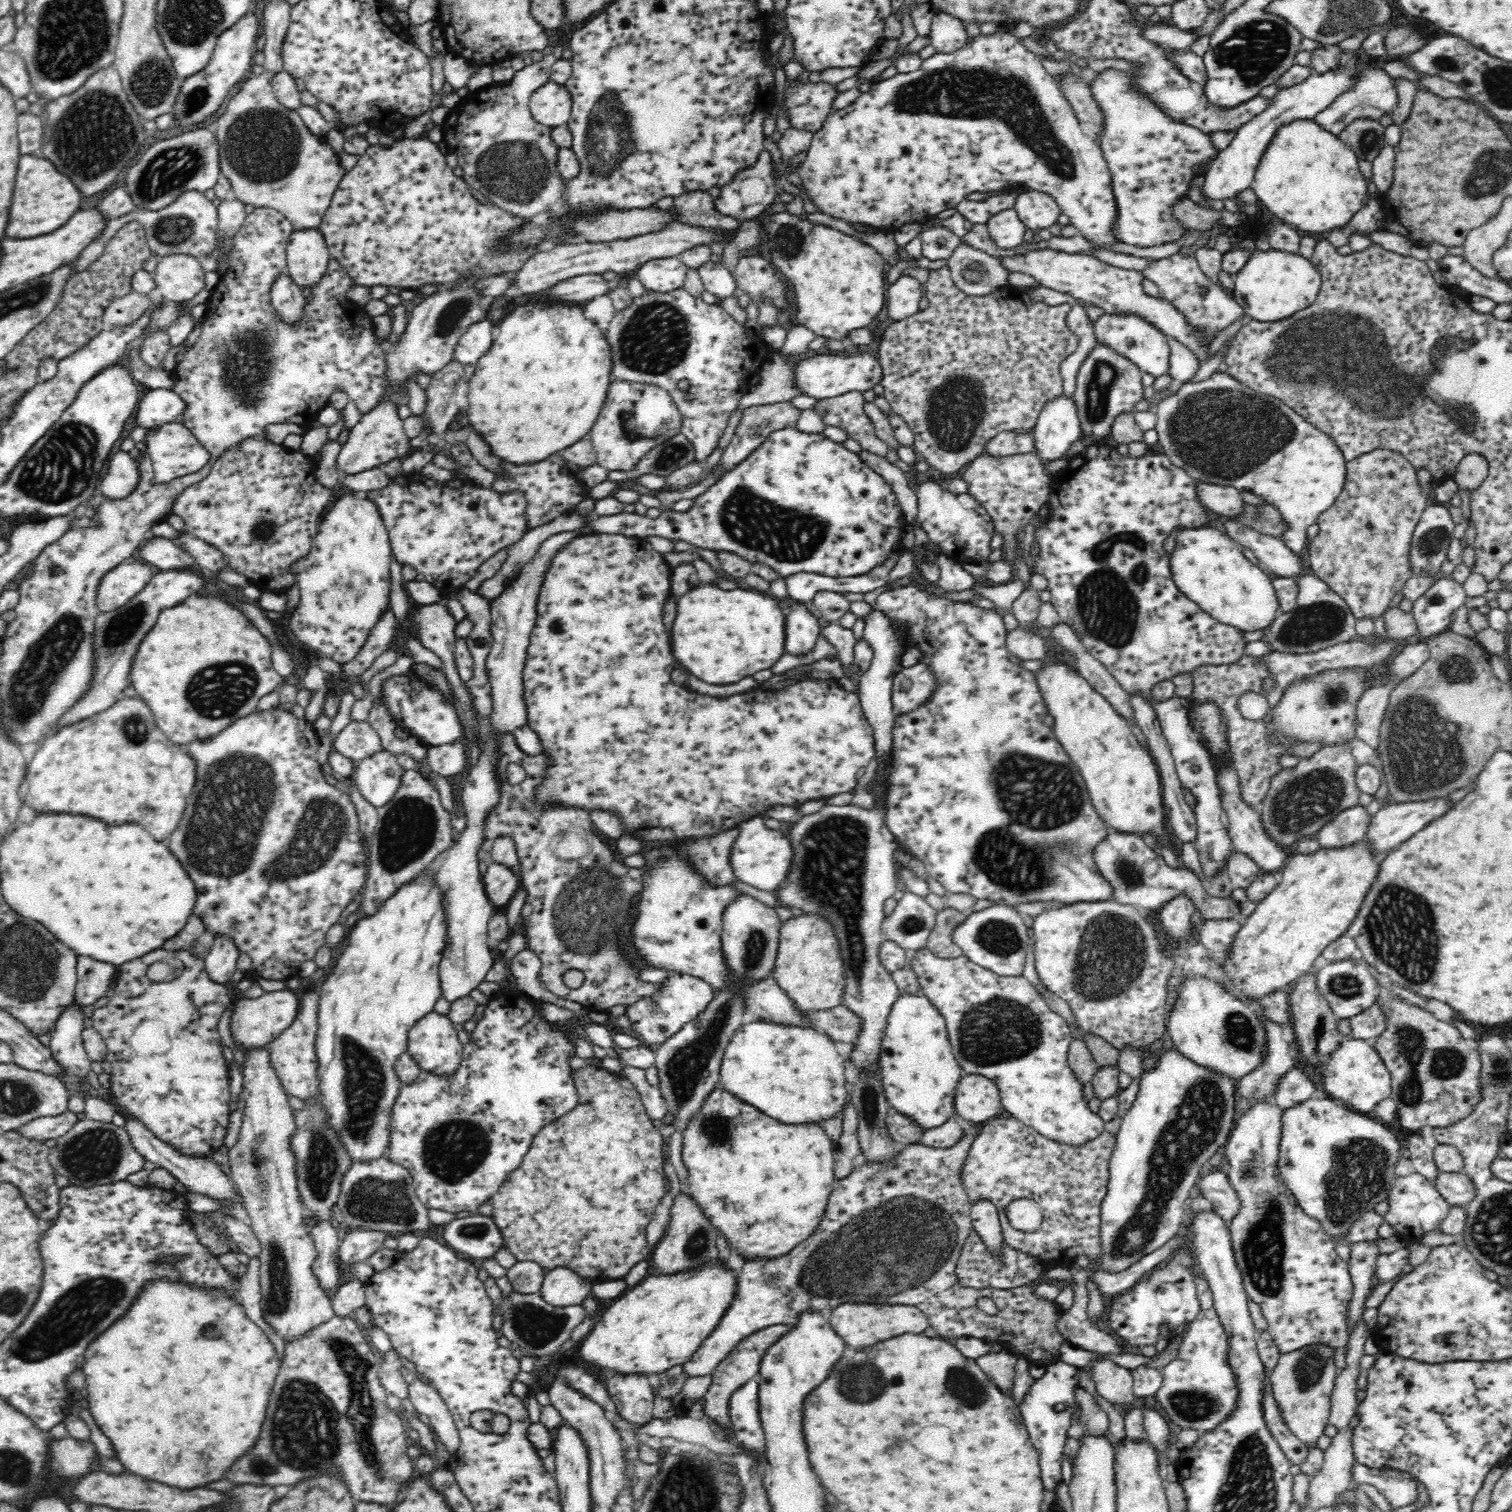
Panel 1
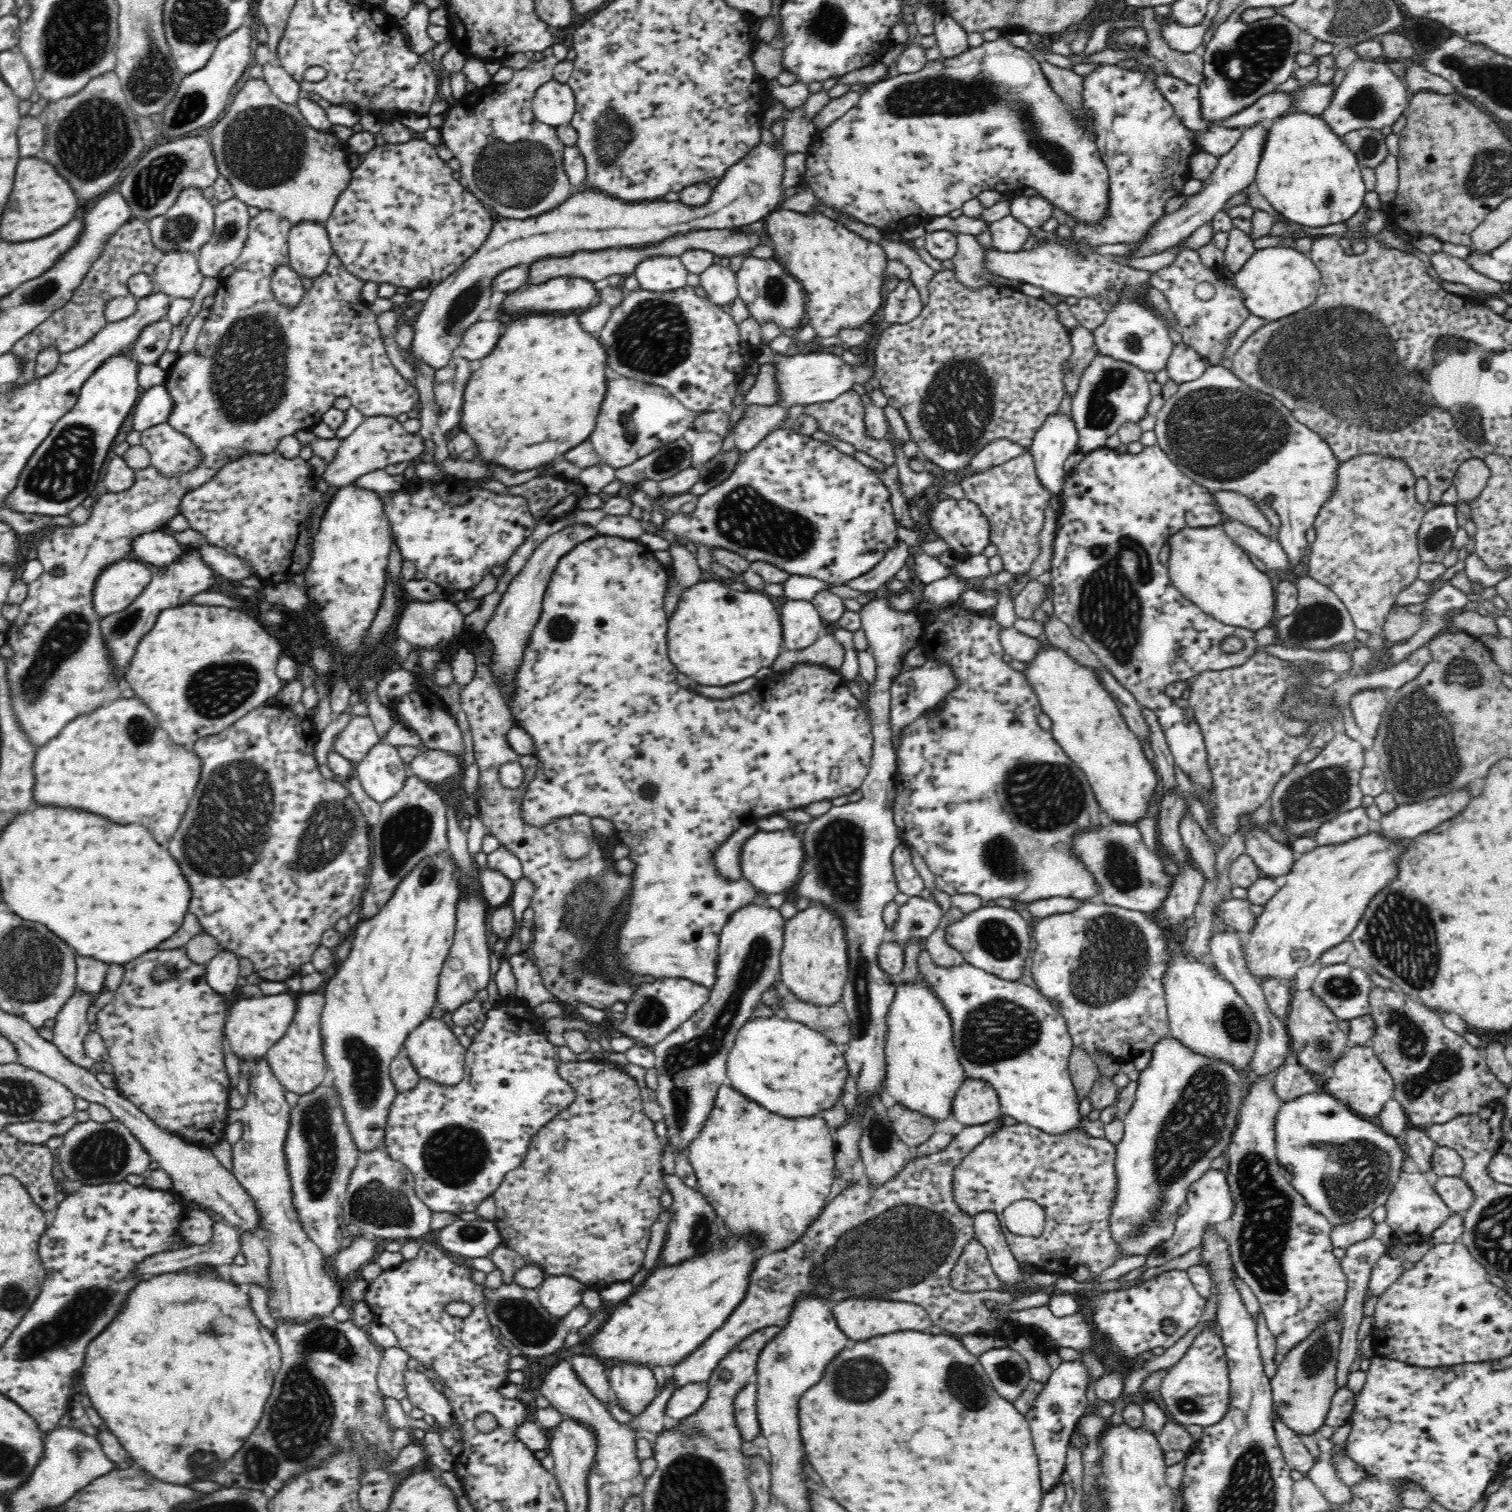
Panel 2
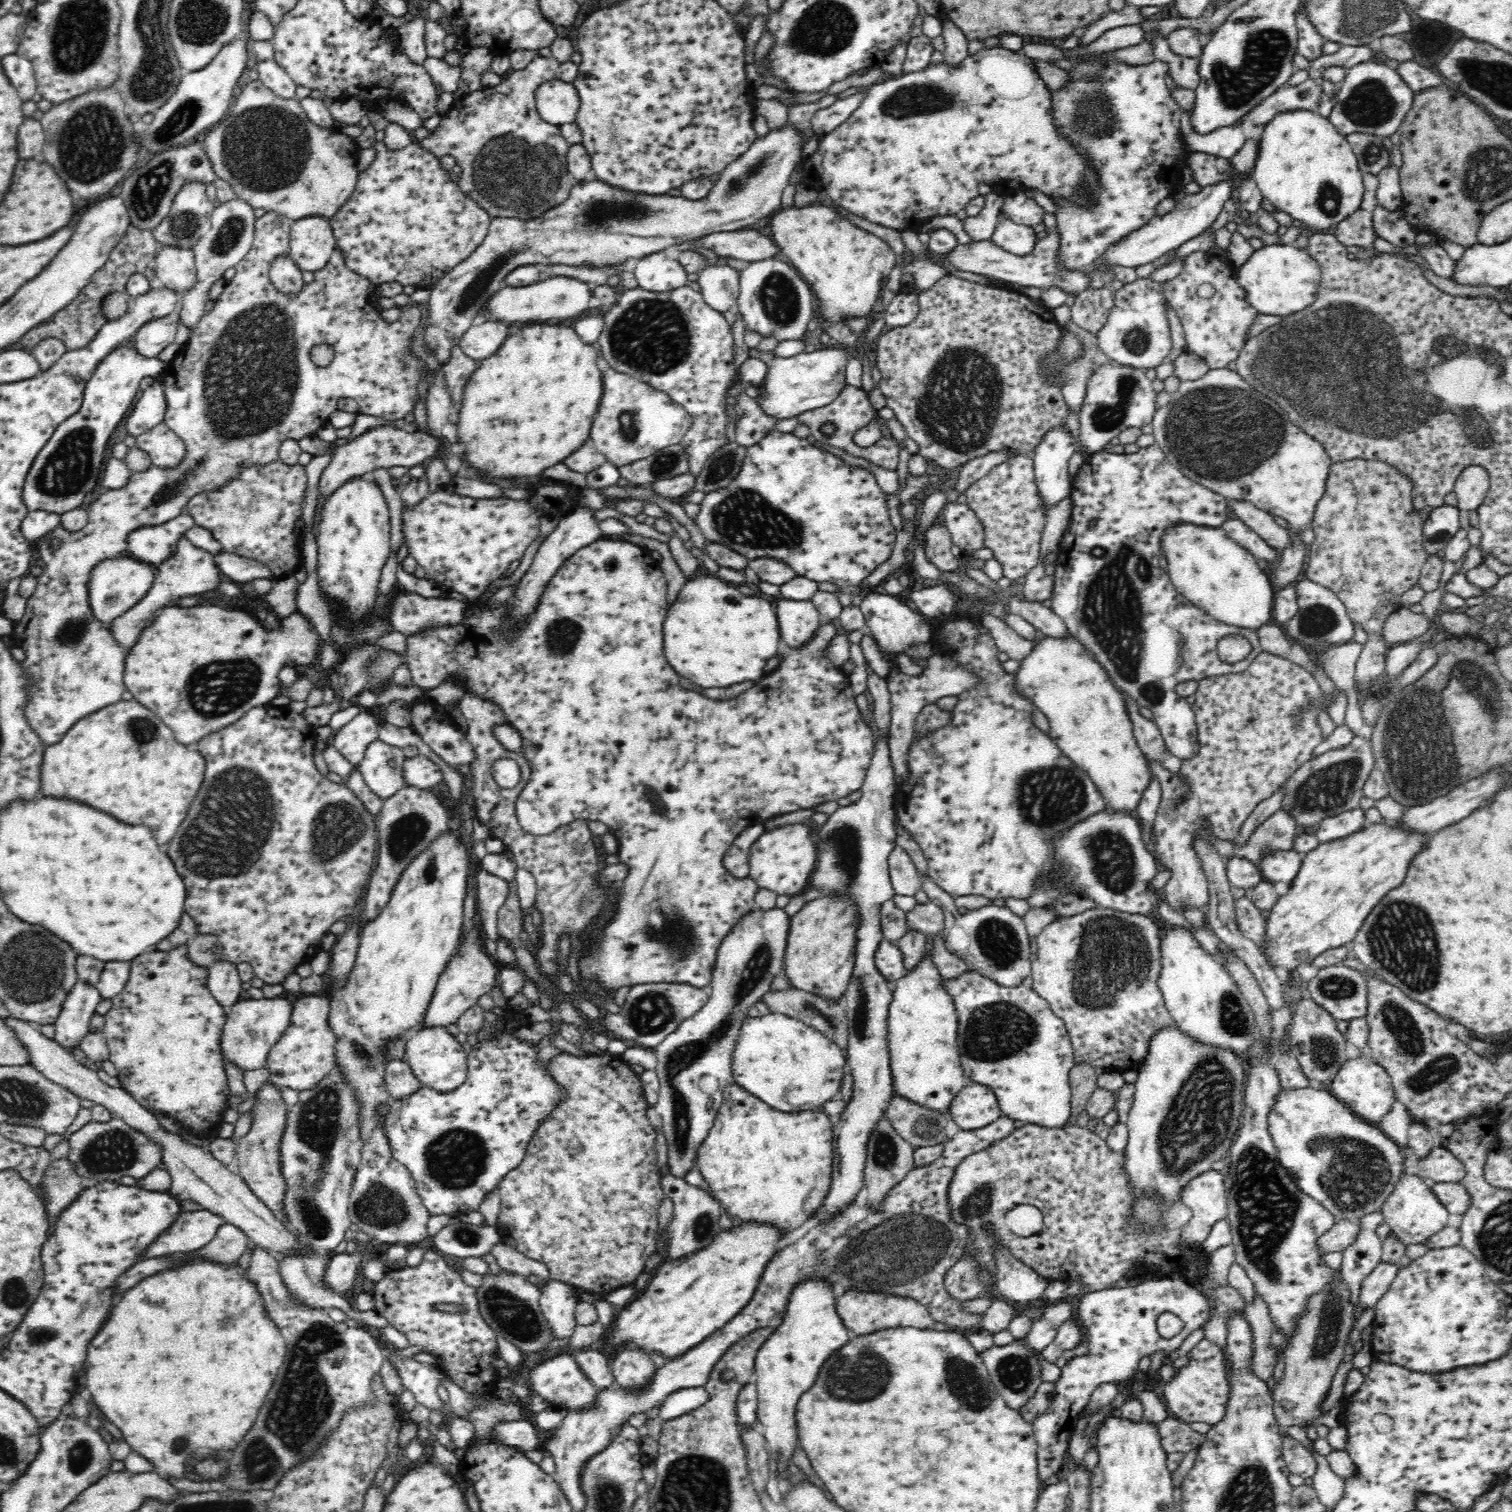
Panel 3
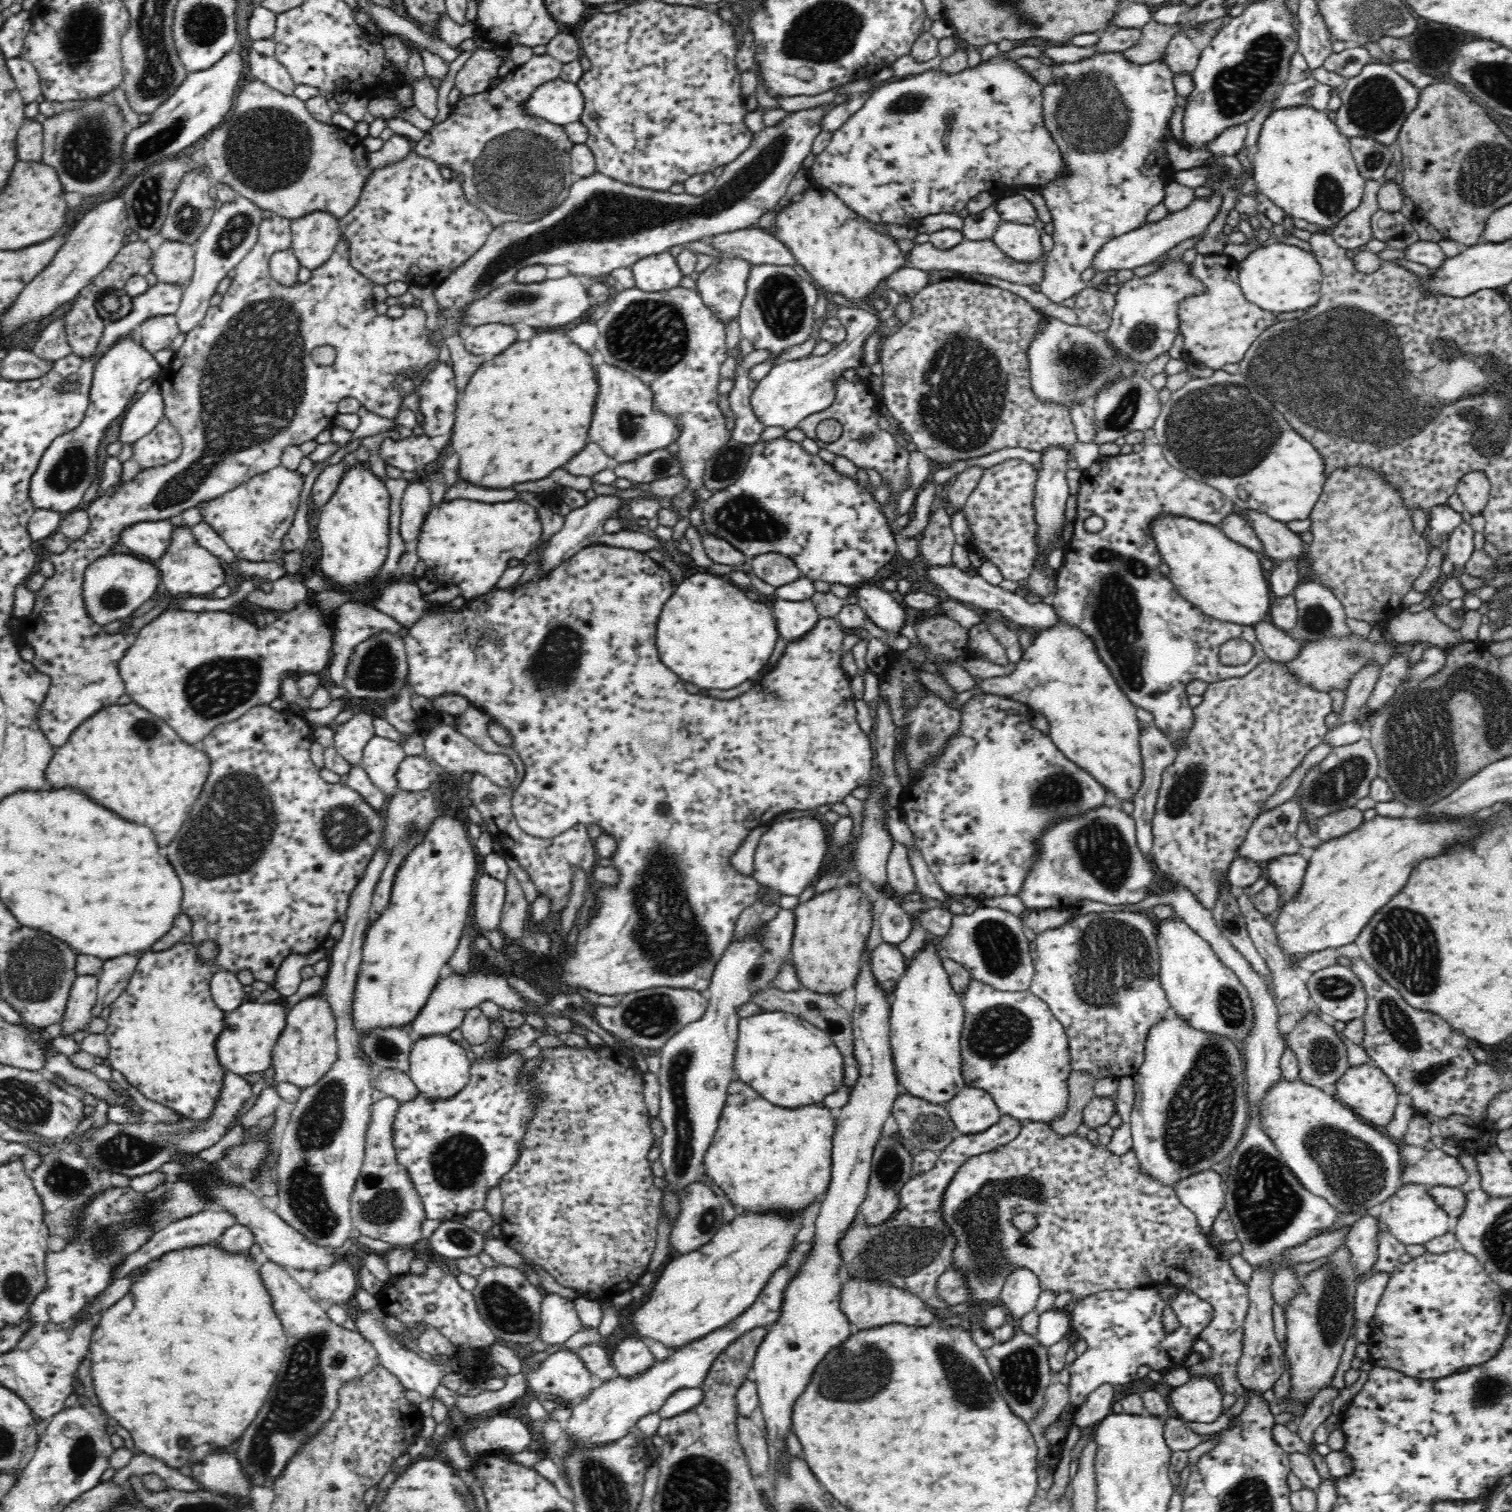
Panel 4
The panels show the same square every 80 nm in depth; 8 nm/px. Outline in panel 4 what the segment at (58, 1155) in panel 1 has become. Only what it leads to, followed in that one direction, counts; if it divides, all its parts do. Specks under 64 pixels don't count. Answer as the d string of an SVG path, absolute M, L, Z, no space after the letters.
M227 1071L224 1076L224 1088L220 1094L220 1100L214 1108L214 1114L210 1120L193 1122L179 1118L176 1122L159 1122L150 1118L146 1121L132 1123L116 1123L108 1120L102 1126L92 1125L86 1132L76 1138L78 1142L78 1153L84 1157L87 1166L97 1174L107 1172L108 1174L122 1174L122 1176L142 1176L154 1172L162 1164L170 1161L174 1153L186 1151L198 1153L214 1146L225 1134L232 1120L240 1114L252 1100L252 1085L244 1079L244 1076Z

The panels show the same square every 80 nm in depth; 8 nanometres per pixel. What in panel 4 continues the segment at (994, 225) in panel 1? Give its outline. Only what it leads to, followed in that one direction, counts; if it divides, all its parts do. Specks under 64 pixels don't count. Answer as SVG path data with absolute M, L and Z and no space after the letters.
M1002 221L992 240L1005 254L1021 262L1034 262L1043 251L1041 233L1034 225Z

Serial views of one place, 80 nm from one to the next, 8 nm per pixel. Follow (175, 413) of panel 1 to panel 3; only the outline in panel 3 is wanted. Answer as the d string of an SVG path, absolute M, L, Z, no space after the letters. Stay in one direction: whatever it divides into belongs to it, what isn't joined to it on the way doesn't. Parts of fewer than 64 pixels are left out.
M162 379L140 391L134 408L126 420L126 432L137 437L148 429L163 423L167 410L166 393Z

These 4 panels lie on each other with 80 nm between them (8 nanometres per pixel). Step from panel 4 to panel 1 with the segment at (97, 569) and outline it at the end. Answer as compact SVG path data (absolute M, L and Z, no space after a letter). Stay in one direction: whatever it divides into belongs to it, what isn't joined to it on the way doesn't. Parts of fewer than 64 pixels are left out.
M142 561L119 563L104 575L97 592L100 612L110 612L135 597L153 577L152 568Z

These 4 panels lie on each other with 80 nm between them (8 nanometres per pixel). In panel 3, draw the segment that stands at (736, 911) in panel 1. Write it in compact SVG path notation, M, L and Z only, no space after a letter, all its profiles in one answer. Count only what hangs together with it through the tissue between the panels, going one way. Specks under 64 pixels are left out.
M758 907L744 913L720 941L706 1004L680 1023L675 1031L653 1048L656 1052L654 1069L659 1078L658 1096L654 1105L663 1120L662 1129L668 1148L667 1165L672 1175L684 1179L686 1172L694 1166L696 1149L708 1134L717 1108L723 1100L721 1090L725 1085L734 1083L731 1075L732 1051L738 1040L741 1026L749 1017L748 1010L756 1002L763 1000L763 996L772 990L772 982L783 972L788 927L789 916L779 907L770 910L762 910Z

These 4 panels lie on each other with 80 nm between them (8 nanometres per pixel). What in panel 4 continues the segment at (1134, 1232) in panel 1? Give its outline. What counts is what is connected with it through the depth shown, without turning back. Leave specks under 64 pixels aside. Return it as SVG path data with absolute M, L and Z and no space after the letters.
M1171 1014L1166 1020L1162 1020L1156 1026L1152 1026L1150 1034L1146 1040L1146 1048L1144 1050L1144 1062L1140 1068L1132 1075L1135 1086L1135 1101L1130 1115L1130 1130L1132 1133L1132 1147L1131 1150L1135 1154L1137 1160L1137 1172L1143 1176L1149 1176L1152 1181L1156 1181L1162 1187L1174 1188L1182 1183L1188 1176L1202 1172L1202 1170L1210 1169L1212 1164L1220 1162L1230 1154L1236 1143L1240 1140L1243 1133L1245 1122L1247 1120L1247 1098L1245 1091L1245 1071L1244 1060L1236 1047L1236 1043L1227 1038L1212 1038L1212 1034L1205 1034L1205 1032L1197 1032L1190 1028L1175 1014Z

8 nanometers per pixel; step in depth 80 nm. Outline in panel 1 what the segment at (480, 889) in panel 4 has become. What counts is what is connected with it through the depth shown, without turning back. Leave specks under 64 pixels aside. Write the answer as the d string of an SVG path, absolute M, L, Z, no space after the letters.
M489 861L483 881L488 898L496 908L509 903L521 888L520 872L512 865L496 861Z

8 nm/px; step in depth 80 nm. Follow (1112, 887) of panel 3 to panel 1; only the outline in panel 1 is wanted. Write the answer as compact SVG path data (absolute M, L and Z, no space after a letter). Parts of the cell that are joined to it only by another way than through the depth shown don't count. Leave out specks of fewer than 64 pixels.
M1108 834L1096 849L1096 863L1099 871L1114 885L1115 900L1118 903L1132 905L1141 910L1153 910L1164 906L1176 896L1187 898L1195 910L1200 910L1204 918L1234 917L1240 918L1240 905L1234 900L1216 898L1206 892L1202 879L1189 869L1170 867L1160 854L1144 844L1142 838L1135 835Z

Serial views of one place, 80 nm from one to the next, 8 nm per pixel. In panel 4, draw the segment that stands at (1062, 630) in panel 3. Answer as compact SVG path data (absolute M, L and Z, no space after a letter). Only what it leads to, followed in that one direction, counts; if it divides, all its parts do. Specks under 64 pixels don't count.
M930 566L927 569L930 580L940 586L951 600L962 603L971 602L985 609L994 609L1001 612L1006 618L1017 624L1040 628L1040 630L1052 630L1060 624L1061 618L1056 614L1054 607L1042 600L1031 600L1028 597L1018 595L1018 592L1008 592L999 586L988 583L981 575L970 576L956 566Z

